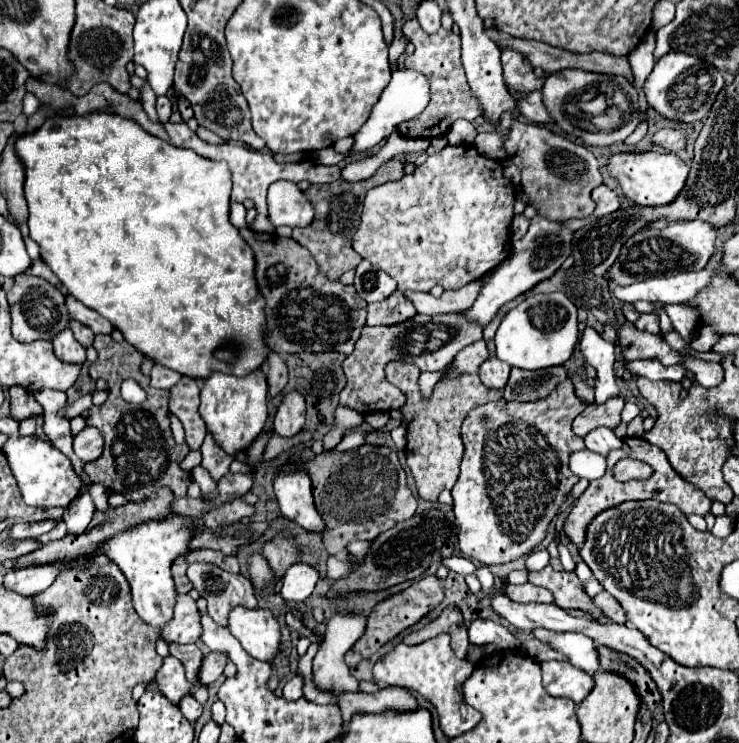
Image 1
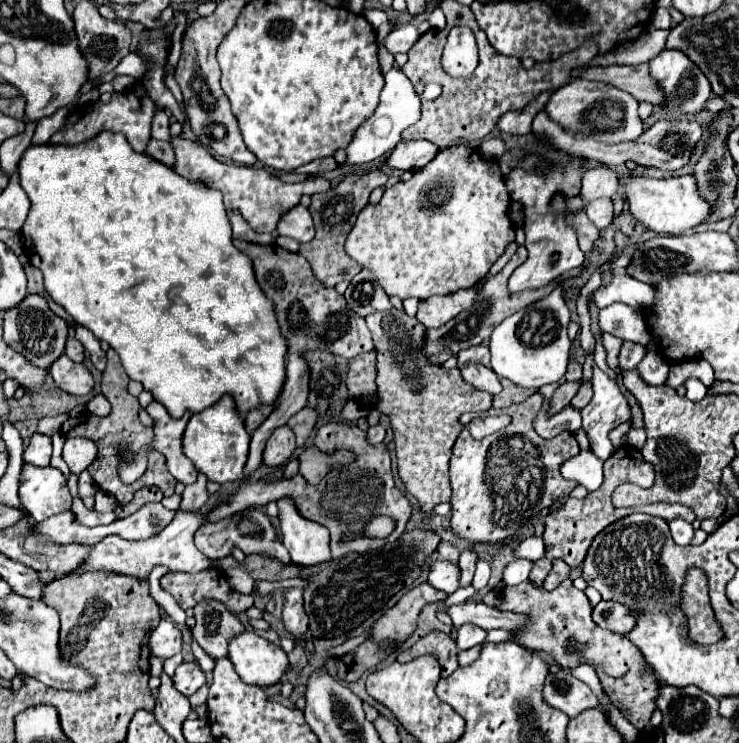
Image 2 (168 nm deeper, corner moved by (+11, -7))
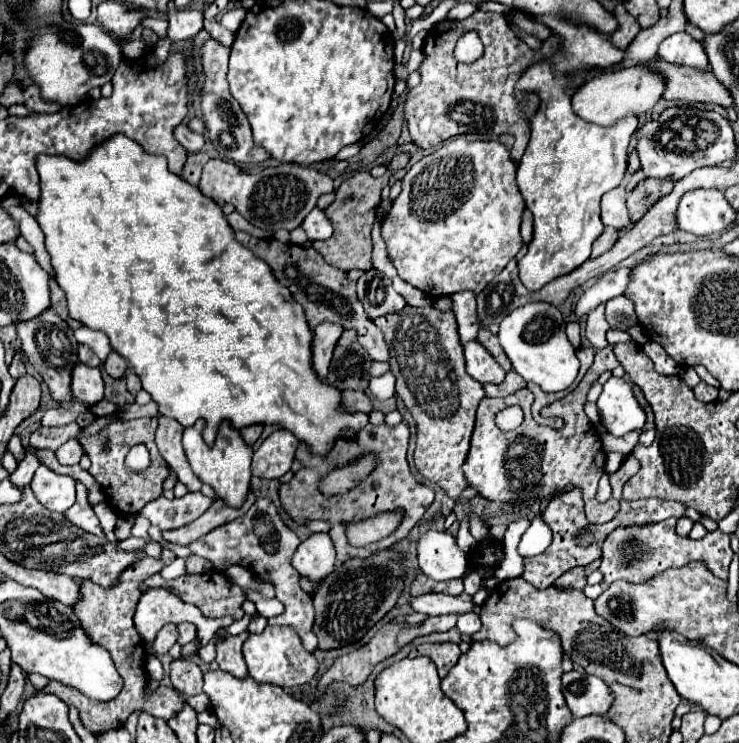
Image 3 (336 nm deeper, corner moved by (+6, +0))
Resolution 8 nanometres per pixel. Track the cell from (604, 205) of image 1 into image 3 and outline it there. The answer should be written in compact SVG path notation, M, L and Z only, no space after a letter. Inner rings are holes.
M618 186L606 192L606 196L602 196L602 222L612 228L624 228L630 224L624 186Z

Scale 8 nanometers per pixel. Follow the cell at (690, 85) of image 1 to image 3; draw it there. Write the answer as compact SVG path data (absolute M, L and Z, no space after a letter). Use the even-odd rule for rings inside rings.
M686 32L672 34L666 38L660 48L658 48L658 58L670 62L670 64L680 64L680 66L690 66L690 68L710 68L708 56L698 40L688 36Z

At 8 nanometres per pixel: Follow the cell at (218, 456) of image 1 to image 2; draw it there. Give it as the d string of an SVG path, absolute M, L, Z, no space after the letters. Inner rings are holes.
M199 473L197 483L185 487L185 491L181 495L179 511L191 511L191 513L201 511L205 507L207 499L209 499L209 493L207 493L207 487L205 485L207 485L207 479L205 479L205 475Z

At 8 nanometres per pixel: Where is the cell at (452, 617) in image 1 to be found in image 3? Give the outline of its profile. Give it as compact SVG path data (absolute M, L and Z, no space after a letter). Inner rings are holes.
M444 642L444 644L420 644L420 646L414 646L410 650L410 656L416 658L416 656L428 656L434 660L434 664L438 666L438 674L440 678L444 678L450 668L458 662L460 658L460 648L458 644L452 644L452 642Z

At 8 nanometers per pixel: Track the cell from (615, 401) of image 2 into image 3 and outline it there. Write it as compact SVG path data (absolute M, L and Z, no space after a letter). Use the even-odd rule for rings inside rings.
M610 376L596 404L602 426L612 436L624 436L634 428L642 428L646 422L646 414L624 378Z

